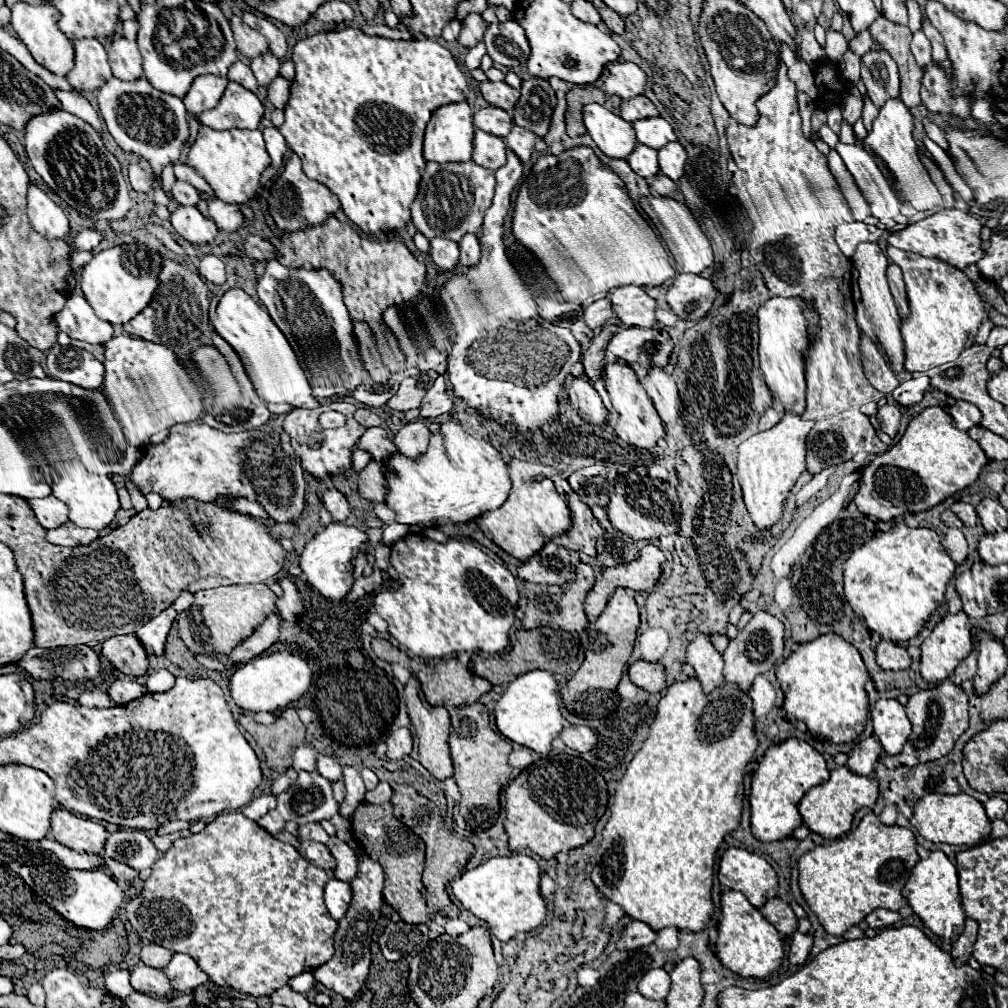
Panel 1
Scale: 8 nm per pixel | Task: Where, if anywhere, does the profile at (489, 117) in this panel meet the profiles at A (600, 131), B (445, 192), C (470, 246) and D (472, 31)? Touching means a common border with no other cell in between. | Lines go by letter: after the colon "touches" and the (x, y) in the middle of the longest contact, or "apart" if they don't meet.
A: apart
B: apart
C: apart
D: apart

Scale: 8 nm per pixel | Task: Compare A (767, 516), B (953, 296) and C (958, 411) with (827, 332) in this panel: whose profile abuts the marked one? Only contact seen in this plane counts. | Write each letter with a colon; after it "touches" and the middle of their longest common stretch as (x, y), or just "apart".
A: touches (806, 438)
B: apart
C: apart

